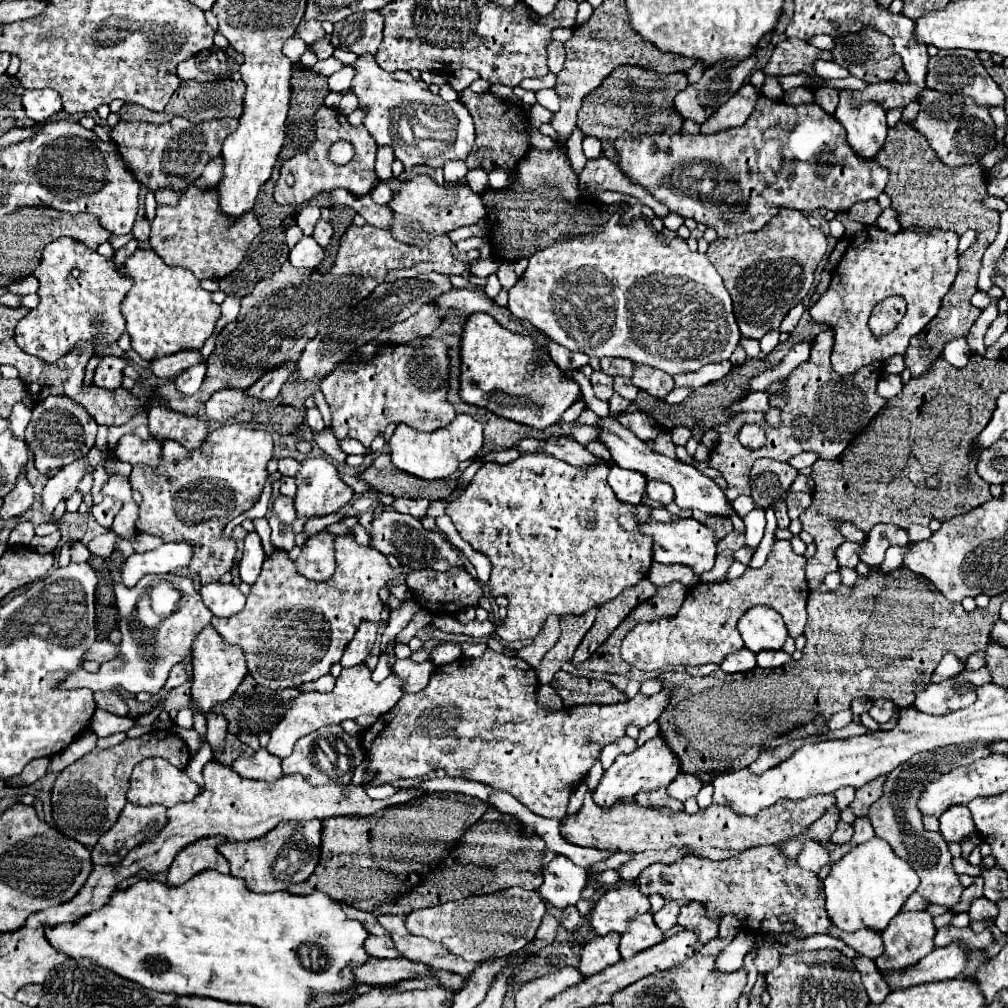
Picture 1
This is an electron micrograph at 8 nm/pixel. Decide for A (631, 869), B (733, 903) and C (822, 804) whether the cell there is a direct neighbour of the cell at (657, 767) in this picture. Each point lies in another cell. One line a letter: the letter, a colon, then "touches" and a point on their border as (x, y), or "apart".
A: apart
B: apart
C: touches (611, 808)

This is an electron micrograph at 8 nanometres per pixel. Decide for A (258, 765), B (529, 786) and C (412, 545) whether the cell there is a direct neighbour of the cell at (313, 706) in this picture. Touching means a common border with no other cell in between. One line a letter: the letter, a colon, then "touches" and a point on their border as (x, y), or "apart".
A: touches (272, 753)
B: touches (393, 706)
C: apart

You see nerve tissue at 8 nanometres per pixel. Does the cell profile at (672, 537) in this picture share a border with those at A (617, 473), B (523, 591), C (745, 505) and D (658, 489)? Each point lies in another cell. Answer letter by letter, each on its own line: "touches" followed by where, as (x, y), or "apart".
A: apart
B: touches (646, 535)
C: apart
D: apart

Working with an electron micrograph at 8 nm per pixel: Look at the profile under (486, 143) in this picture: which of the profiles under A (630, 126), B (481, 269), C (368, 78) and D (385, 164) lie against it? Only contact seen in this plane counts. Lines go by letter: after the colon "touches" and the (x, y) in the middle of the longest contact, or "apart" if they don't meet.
A: apart
B: apart
C: touches (473, 123)
D: apart

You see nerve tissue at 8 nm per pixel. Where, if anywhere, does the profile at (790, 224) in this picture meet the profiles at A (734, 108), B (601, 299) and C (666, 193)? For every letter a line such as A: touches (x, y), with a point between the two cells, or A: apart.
A: apart
B: touches (727, 291)
C: touches (765, 224)

